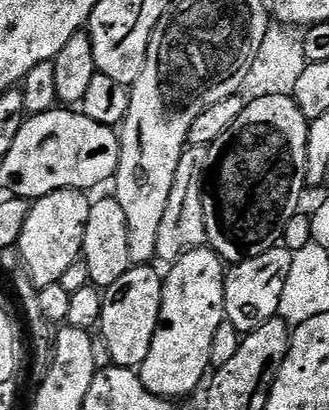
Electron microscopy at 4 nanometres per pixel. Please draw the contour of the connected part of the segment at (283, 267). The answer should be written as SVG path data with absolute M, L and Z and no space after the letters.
M279 244L268 248L268 252L260 252L260 256L245 258L244 261L231 265L226 272L224 288L225 321L233 324L239 332L249 332L275 317L281 292L284 291L284 284L293 264L293 254L294 251Z

